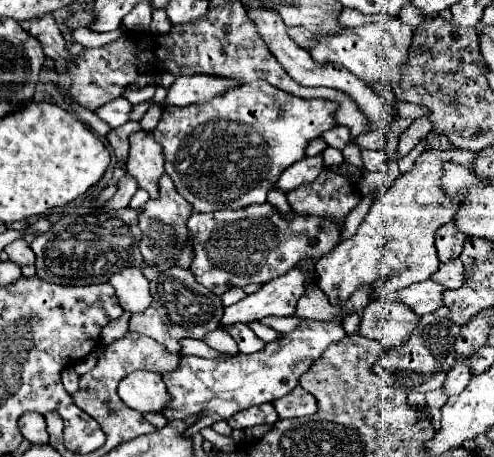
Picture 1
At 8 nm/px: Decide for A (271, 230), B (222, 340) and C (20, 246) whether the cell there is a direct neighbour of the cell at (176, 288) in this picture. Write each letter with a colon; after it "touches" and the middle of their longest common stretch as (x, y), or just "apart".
A: touches (203, 285)
B: touches (211, 330)
C: apart

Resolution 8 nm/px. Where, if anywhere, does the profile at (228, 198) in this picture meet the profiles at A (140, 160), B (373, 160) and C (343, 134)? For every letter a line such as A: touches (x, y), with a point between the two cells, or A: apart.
A: touches (162, 151)
B: apart
C: touches (329, 129)

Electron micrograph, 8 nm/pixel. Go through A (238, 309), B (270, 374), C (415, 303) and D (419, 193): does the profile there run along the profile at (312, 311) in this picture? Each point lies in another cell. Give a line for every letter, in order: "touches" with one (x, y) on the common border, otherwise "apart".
A: touches (301, 296)
B: touches (320, 319)
C: apart
D: touches (324, 295)

